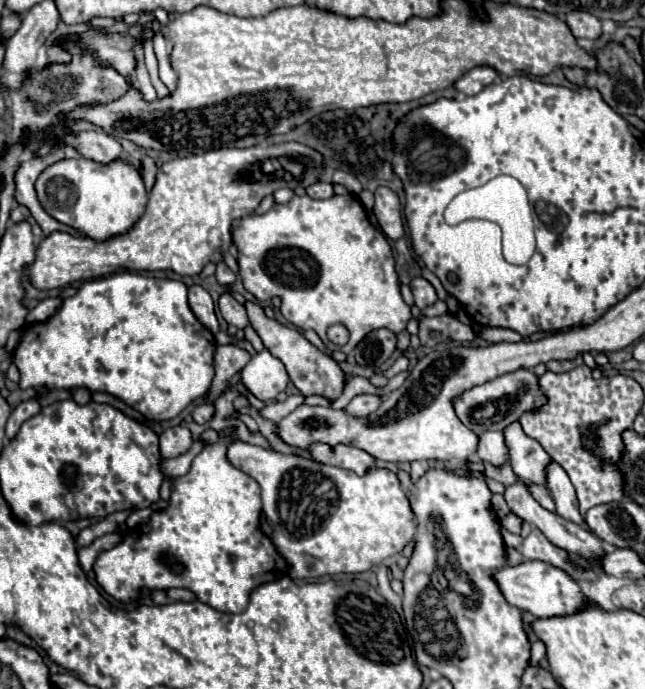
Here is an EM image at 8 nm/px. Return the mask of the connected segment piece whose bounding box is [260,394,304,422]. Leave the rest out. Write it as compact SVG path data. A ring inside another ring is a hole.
M288 396L286 402L270 402L264 408L260 408L260 416L270 420L270 422L280 422L280 418L288 416L296 406L300 406L304 396Z

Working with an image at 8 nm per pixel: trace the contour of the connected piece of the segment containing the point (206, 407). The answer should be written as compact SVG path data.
M198 404L198 406L194 408L192 416L194 416L194 422L196 422L196 424L208 424L208 422L212 420L214 412L216 412L216 410L214 410L212 404Z

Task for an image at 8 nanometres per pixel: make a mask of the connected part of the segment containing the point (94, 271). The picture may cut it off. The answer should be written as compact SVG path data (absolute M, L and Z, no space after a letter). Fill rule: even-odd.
M282 142L254 148L224 148L210 150L192 158L174 158L160 166L156 184L148 198L146 212L130 232L104 242L96 242L86 236L76 238L66 232L50 234L38 244L36 262L26 268L26 274L40 290L64 288L76 280L108 276L118 270L172 270L180 276L196 276L208 262L218 264L220 260L224 260L224 254L232 246L232 230L242 218L250 216L258 208L262 198L274 194L278 188L308 188L310 184L320 180L322 172L324 156L318 150L312 150L310 146L304 146L300 142Z

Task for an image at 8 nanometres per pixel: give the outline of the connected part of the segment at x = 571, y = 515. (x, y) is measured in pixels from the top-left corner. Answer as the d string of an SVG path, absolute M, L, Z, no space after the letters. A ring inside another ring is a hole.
M550 462L546 468L546 488L550 490L552 500L556 504L556 512L560 516L584 526L582 516L578 512L576 490L574 490L568 474L564 474L564 468L558 462Z

